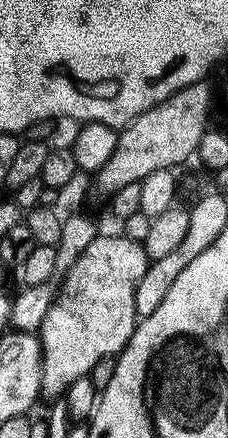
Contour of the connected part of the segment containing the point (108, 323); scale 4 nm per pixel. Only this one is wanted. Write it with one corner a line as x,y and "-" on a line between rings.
123,233
117,235
98,234
96,239
83,249
79,261
71,265
61,283
61,292
55,297
47,317
39,328
41,341
41,360
43,361
42,392
47,396
64,392
76,379
86,378
92,372
95,361
103,361
103,357
116,357
133,336
139,322
135,309
135,289
139,277
148,269
151,260
145,254
144,246
131,241

